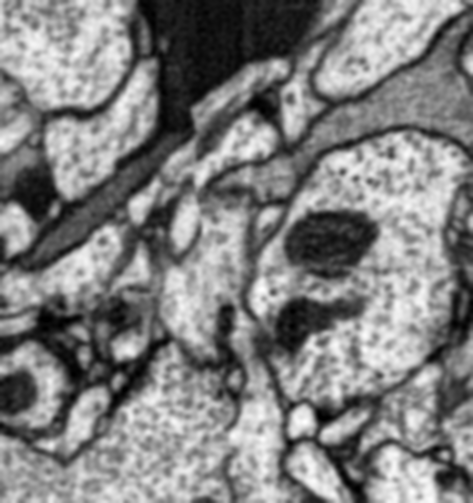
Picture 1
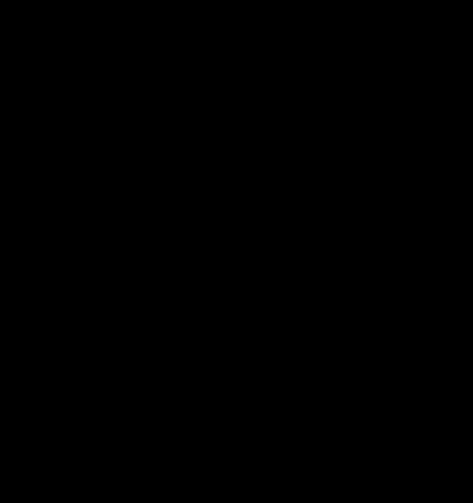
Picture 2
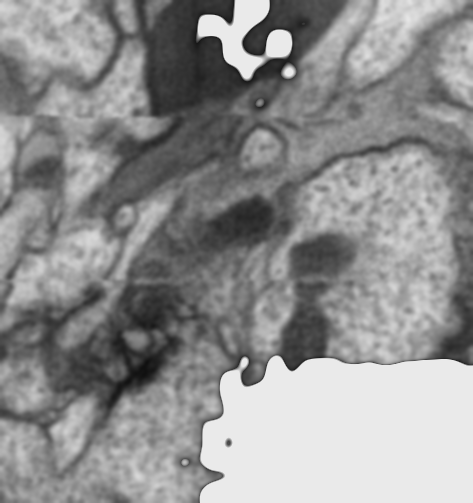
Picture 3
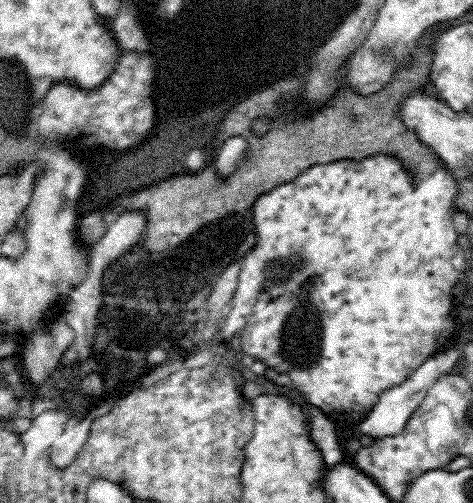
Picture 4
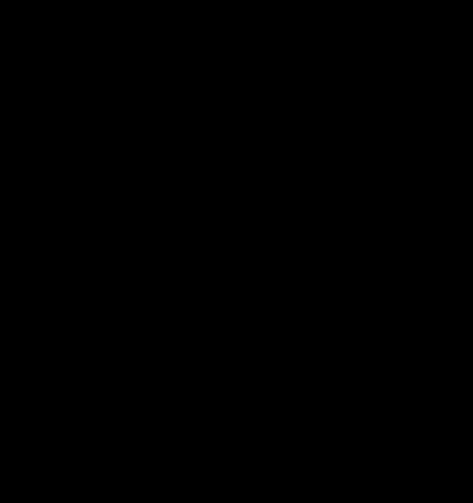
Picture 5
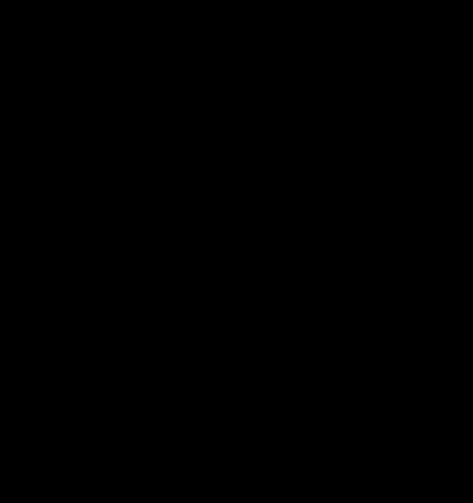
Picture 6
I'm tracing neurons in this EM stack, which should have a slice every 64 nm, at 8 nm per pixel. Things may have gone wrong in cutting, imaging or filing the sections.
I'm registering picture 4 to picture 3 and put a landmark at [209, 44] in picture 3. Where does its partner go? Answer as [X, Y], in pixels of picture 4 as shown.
[209, 56]

